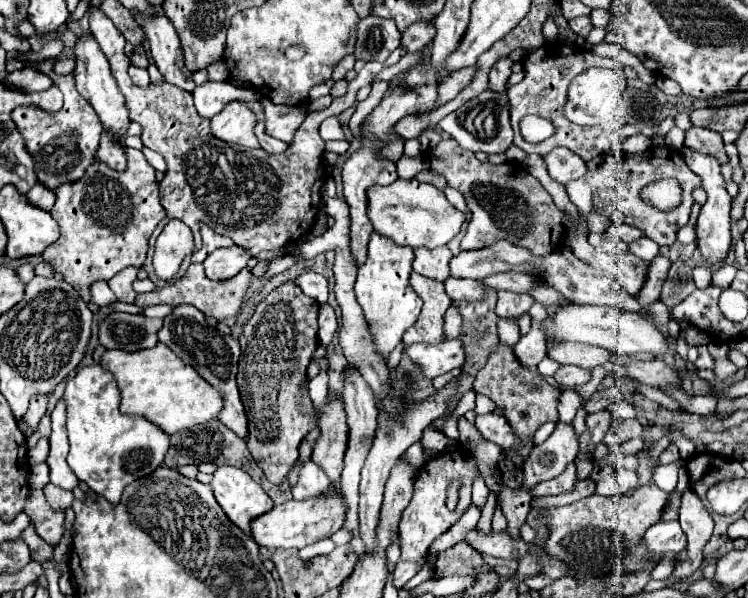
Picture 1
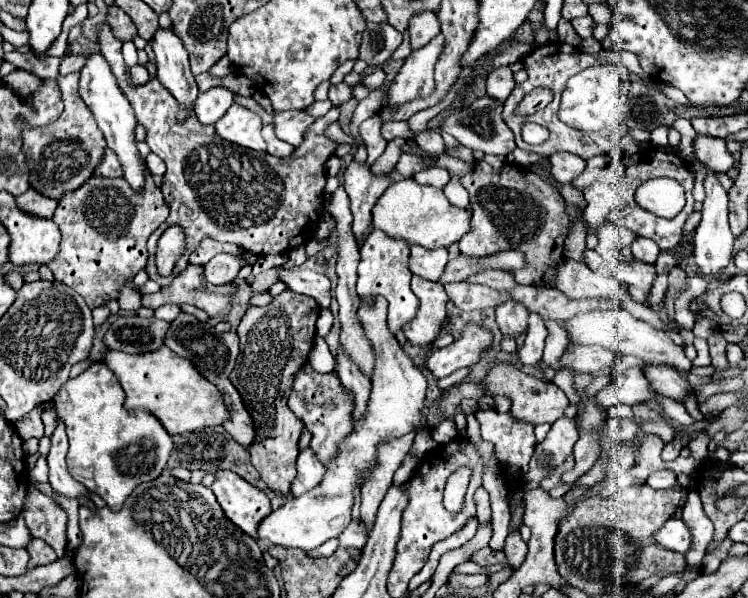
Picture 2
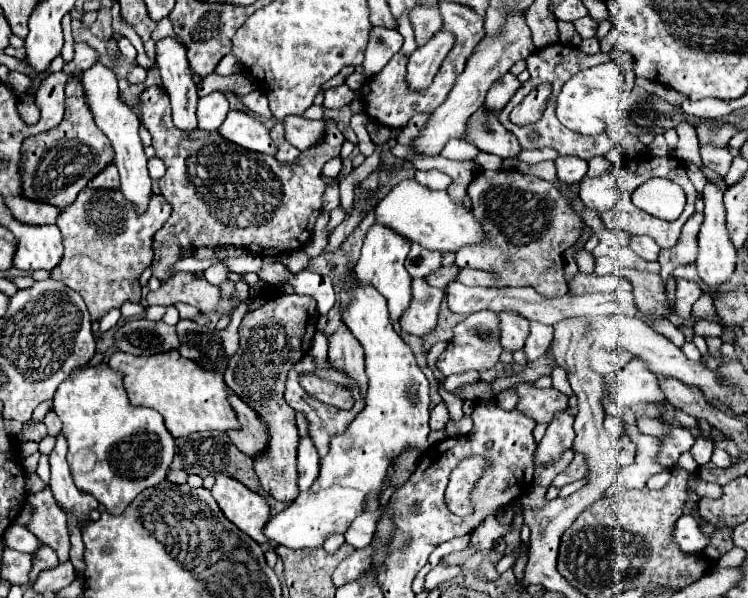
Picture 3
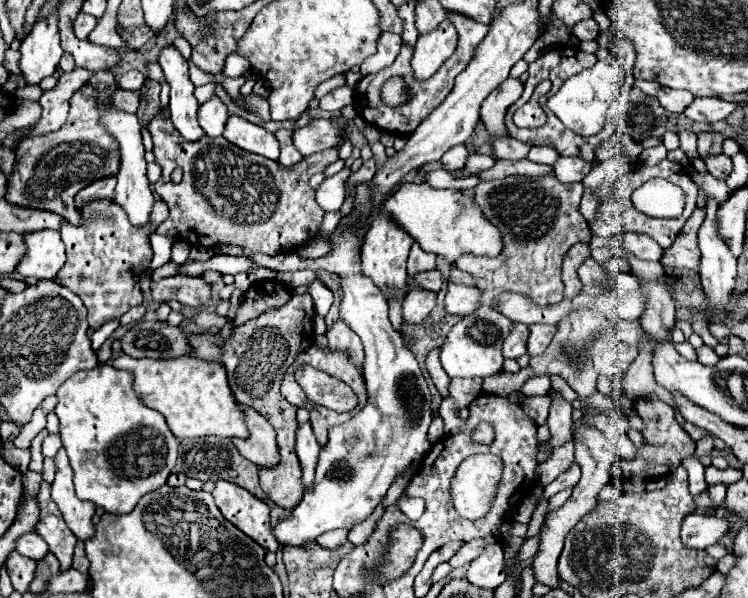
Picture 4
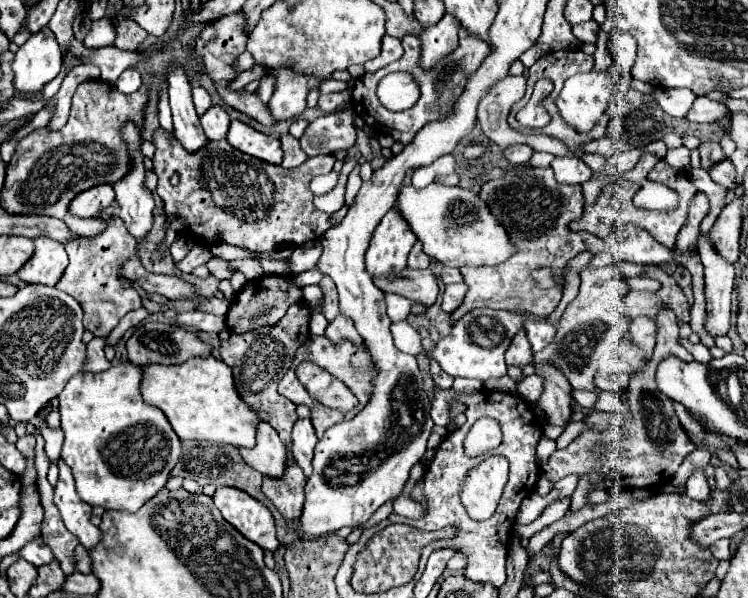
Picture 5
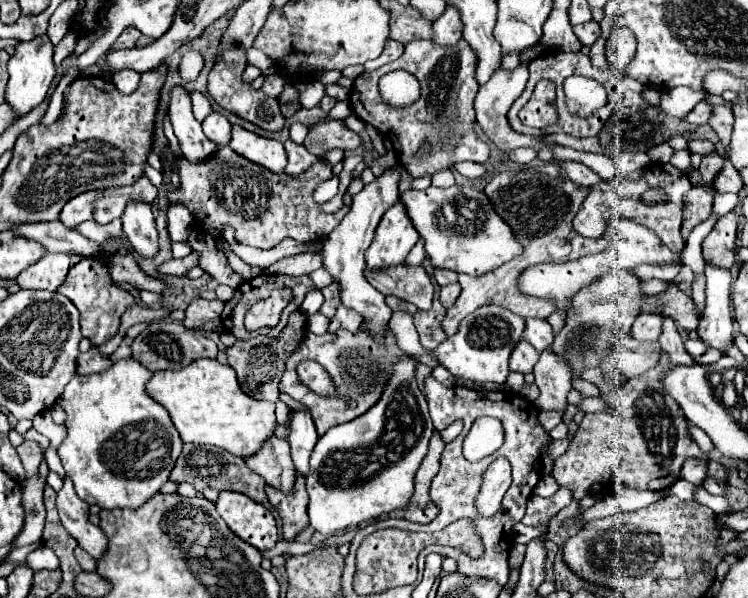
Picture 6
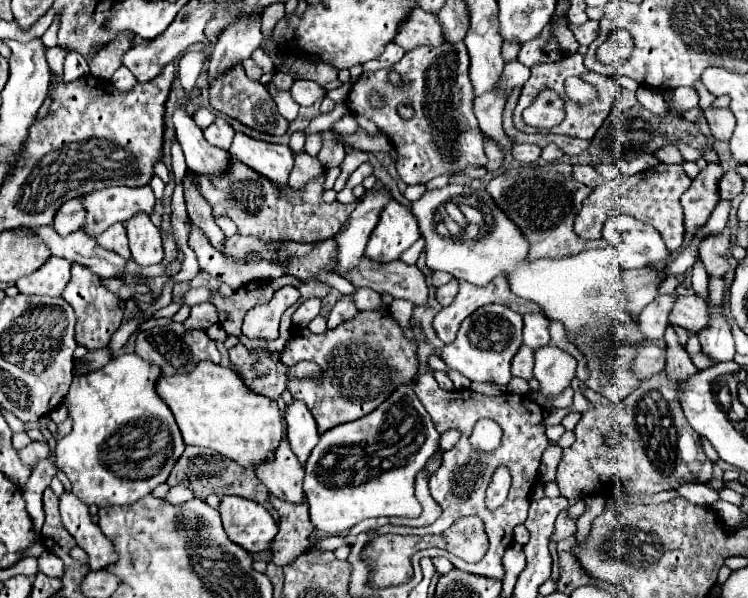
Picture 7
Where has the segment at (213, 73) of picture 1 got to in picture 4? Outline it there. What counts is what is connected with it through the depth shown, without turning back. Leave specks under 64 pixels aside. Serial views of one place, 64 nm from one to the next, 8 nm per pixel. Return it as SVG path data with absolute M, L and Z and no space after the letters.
M230 54L230 56L226 58L224 74L226 74L226 76L242 76L248 68L250 68L250 64L244 60L244 56L240 56L240 54Z

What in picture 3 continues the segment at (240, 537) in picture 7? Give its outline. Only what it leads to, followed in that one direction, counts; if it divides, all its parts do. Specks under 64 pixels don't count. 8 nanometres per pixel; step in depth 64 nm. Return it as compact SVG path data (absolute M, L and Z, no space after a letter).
M216 476L212 496L224 516L234 522L242 532L246 532L258 544L270 544L272 548L276 548L264 536L264 524L270 520L270 506L260 494L248 490L234 478Z

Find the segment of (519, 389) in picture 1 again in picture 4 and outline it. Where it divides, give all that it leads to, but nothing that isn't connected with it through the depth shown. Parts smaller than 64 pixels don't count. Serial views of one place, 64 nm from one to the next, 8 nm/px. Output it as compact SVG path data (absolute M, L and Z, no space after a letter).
M536 396L536 398L524 398L522 408L534 422L546 422L548 410L550 410L550 396Z

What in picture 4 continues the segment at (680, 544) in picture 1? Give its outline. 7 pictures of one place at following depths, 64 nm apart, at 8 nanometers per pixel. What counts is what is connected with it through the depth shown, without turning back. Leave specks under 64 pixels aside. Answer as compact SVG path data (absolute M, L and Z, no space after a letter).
M690 514L682 524L682 542L690 548L704 550L710 544L716 544L730 530L732 524L726 518L718 518L714 514Z

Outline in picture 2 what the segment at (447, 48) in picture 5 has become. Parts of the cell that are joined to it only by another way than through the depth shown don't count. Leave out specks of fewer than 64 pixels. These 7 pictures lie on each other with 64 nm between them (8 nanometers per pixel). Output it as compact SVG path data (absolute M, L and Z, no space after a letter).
M438 34L424 48L414 50L402 70L398 72L394 84L390 86L388 106L396 108L420 96L428 96L434 90L434 64L444 50L444 36Z

